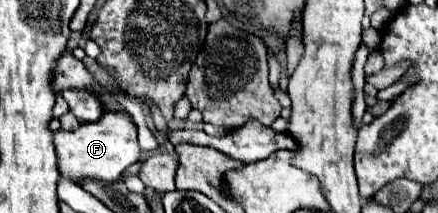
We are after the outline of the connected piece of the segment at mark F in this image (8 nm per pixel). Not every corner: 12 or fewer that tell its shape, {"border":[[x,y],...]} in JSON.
{"border":[[129,115],[55,131],[63,179],[113,183],[139,161]]}

